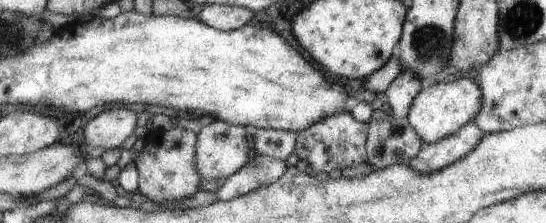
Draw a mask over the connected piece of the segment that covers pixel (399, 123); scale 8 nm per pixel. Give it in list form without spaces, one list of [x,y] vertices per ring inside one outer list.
[[[385,117],[368,120],[367,162],[374,169],[382,169],[395,162],[413,158],[421,148],[419,136],[413,132],[409,121]]]

